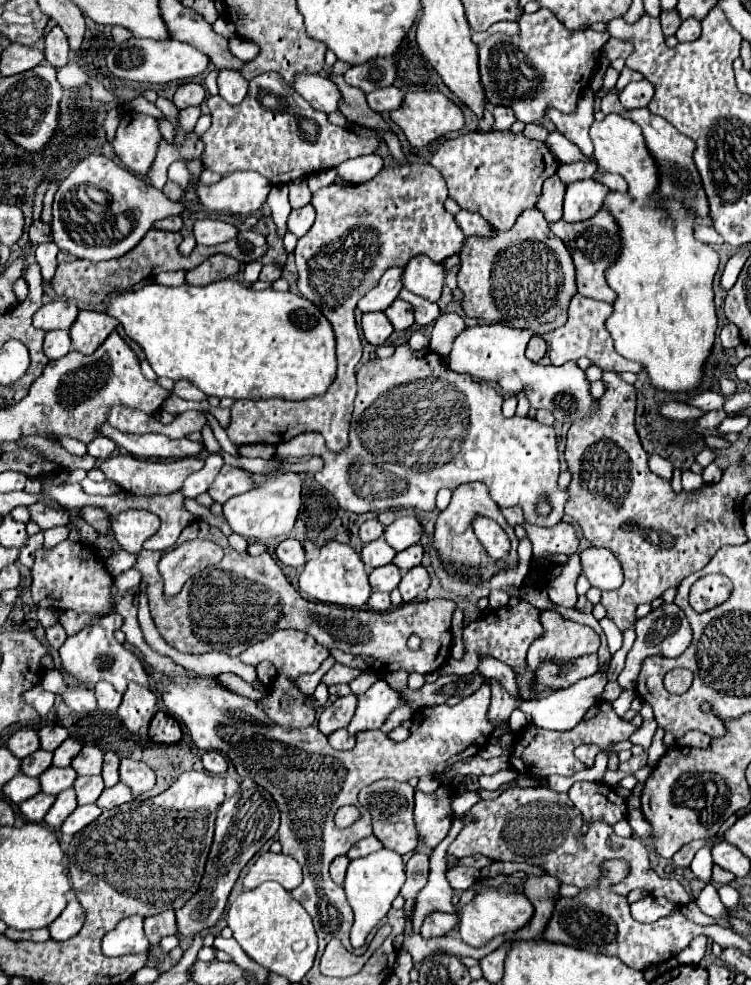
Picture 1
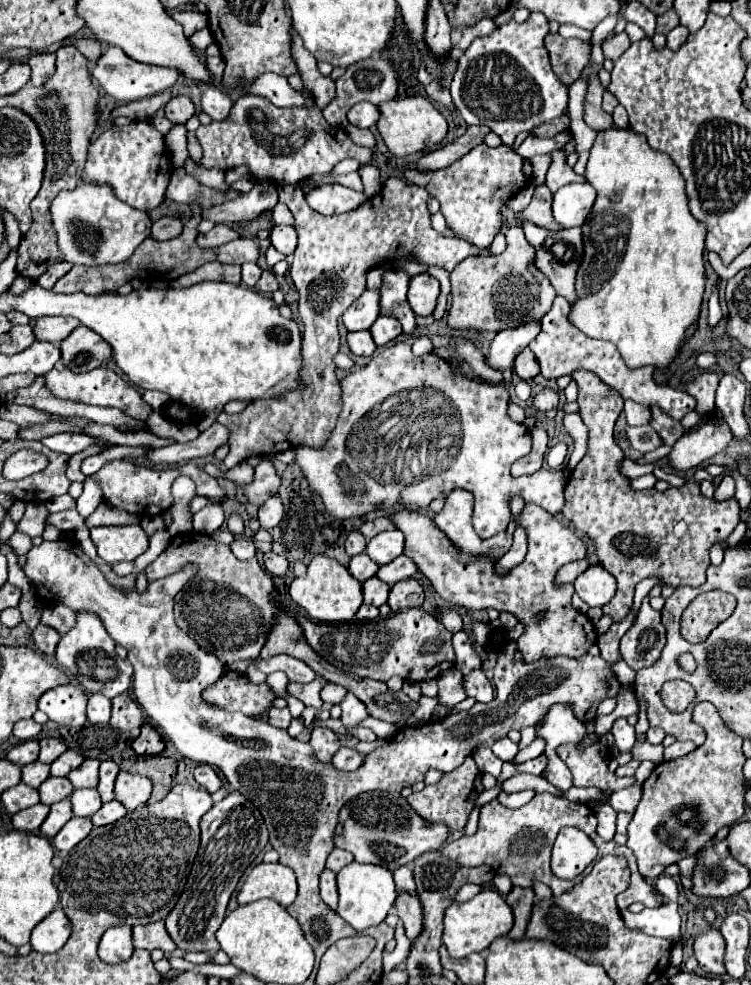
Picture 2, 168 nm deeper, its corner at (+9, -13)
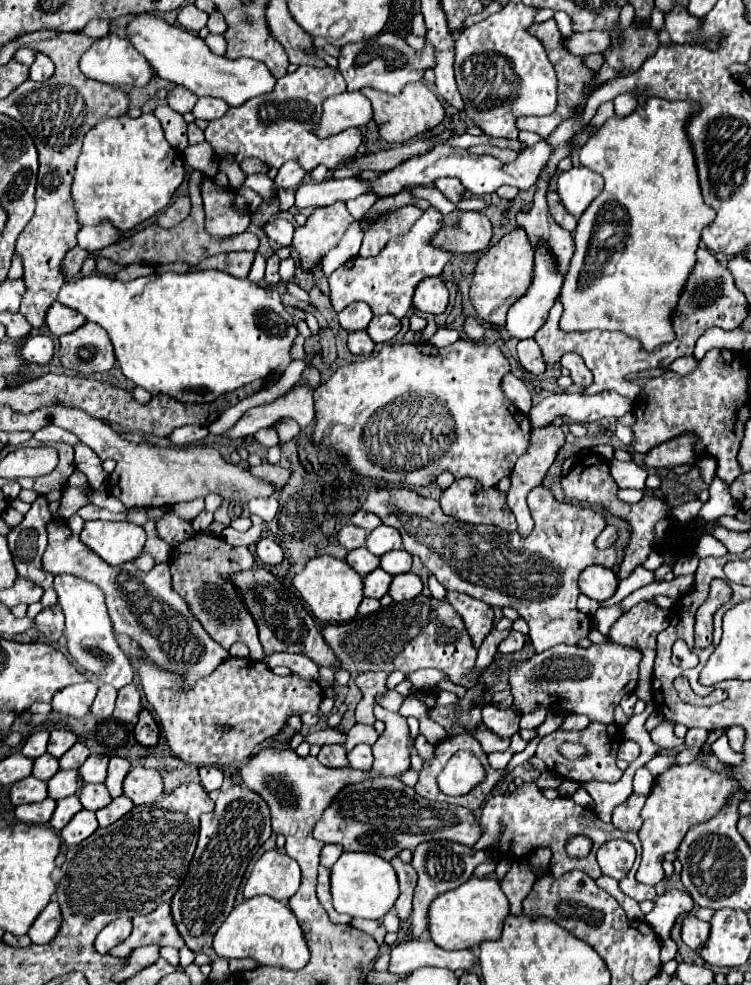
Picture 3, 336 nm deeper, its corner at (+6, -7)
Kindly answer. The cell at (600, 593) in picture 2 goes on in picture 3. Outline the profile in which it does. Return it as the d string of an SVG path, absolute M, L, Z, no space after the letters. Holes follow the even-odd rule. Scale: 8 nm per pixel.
M591 565L581 573L579 589L583 595L601 603L601 601L607 601L615 595L617 577L615 577L613 569L607 569L603 565Z

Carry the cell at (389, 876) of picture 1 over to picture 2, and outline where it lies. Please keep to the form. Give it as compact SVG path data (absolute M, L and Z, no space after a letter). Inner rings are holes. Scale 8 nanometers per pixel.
M354 861L338 873L336 881L338 881L338 895L340 895L340 903L338 903L336 913L346 923L350 923L356 931L364 931L368 927L382 923L388 915L388 909L392 907L392 903L398 897L392 873L388 869L378 867L378 865L366 865L366 863Z

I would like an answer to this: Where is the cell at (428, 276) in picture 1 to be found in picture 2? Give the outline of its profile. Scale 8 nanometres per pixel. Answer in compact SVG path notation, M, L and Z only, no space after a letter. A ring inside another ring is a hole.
M420 273L410 279L408 303L410 303L412 311L418 315L432 315L438 293L440 293L440 283L432 275Z

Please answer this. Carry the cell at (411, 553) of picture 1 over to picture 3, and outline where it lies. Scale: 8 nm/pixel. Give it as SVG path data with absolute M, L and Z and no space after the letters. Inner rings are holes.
M405 549L389 551L381 557L381 569L389 571L391 575L401 575L411 571L411 555Z

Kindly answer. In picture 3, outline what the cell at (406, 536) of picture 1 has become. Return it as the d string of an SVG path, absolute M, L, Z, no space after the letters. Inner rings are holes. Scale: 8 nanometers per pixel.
M379 525L377 529L373 529L369 535L367 535L367 549L381 557L383 553L387 551L393 551L393 549L401 549L401 535L397 533L397 529L393 527L387 527L387 525Z

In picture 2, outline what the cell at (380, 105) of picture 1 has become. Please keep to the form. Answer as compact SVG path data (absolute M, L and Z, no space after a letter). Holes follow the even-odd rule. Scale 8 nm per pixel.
M356 103L350 111L348 111L348 121L360 129L366 127L374 127L380 119L380 109L374 107L372 103Z

